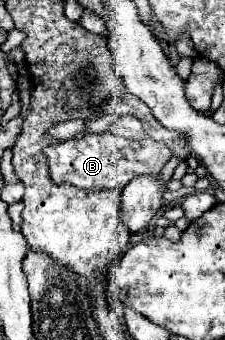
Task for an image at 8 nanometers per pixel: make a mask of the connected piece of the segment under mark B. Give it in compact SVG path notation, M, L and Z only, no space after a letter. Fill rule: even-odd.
M110 132L102 134L86 134L80 140L68 140L62 144L54 144L44 148L44 156L48 162L50 178L56 184L68 182L82 190L114 190L122 194L122 188L136 176L148 174L156 176L170 160L170 148L152 138L146 140L128 140L122 136L114 136Z

